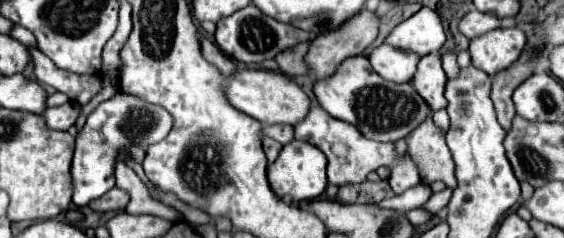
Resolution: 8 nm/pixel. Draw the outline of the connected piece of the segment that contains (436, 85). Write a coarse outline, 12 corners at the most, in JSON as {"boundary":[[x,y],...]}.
{"boundary":[[437,52],[423,56],[413,86],[431,110],[447,106]]}

